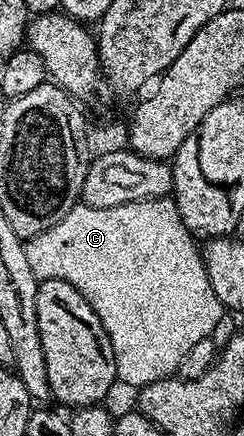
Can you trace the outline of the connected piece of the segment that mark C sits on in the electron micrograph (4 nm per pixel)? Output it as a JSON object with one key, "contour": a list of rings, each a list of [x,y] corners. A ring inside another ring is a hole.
{"contour":[[[150,198],[132,201],[130,204],[116,205],[114,208],[94,209],[83,205],[75,205],[68,214],[56,225],[44,229],[36,237],[28,240],[28,254],[30,256],[30,268],[34,278],[41,281],[43,279],[59,279],[68,281],[68,285],[75,287],[79,293],[92,305],[96,317],[100,317],[102,327],[106,330],[106,336],[110,342],[110,348],[114,354],[114,374],[119,384],[127,383],[133,389],[147,387],[149,383],[155,383],[161,379],[171,378],[177,372],[180,360],[196,341],[211,338],[218,327],[218,322],[222,319],[224,304],[216,297],[216,293],[210,284],[210,278],[206,272],[206,262],[202,260],[202,251],[196,242],[195,236],[191,235],[178,216],[178,211],[174,207],[173,198]]]}

